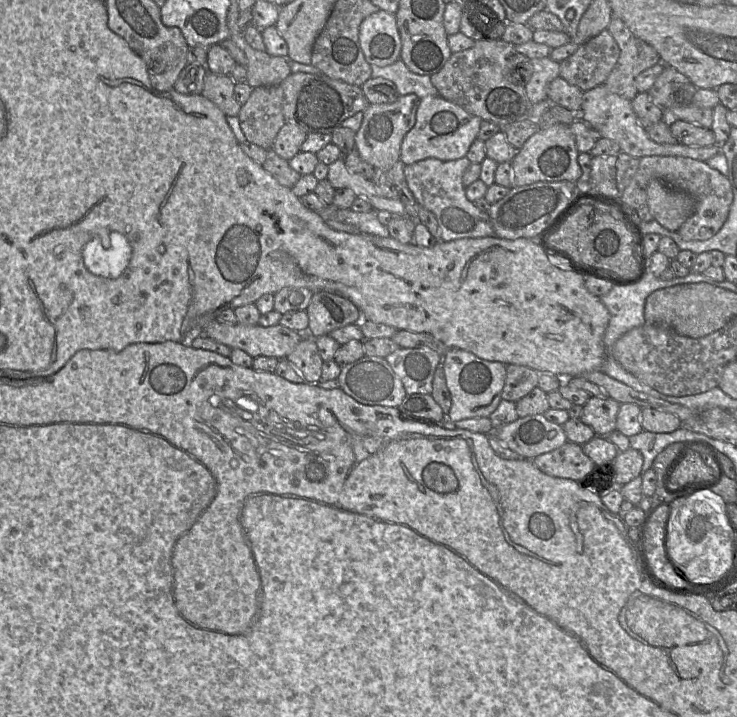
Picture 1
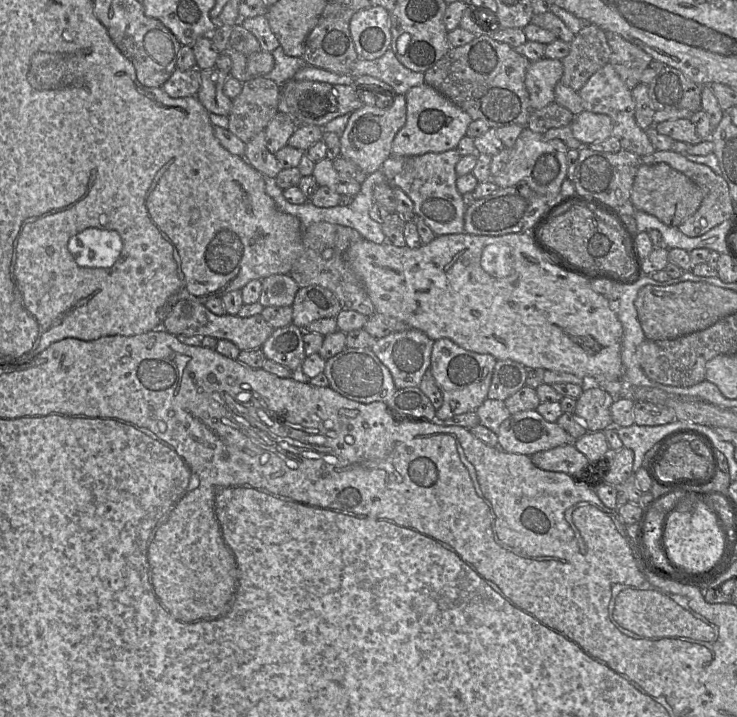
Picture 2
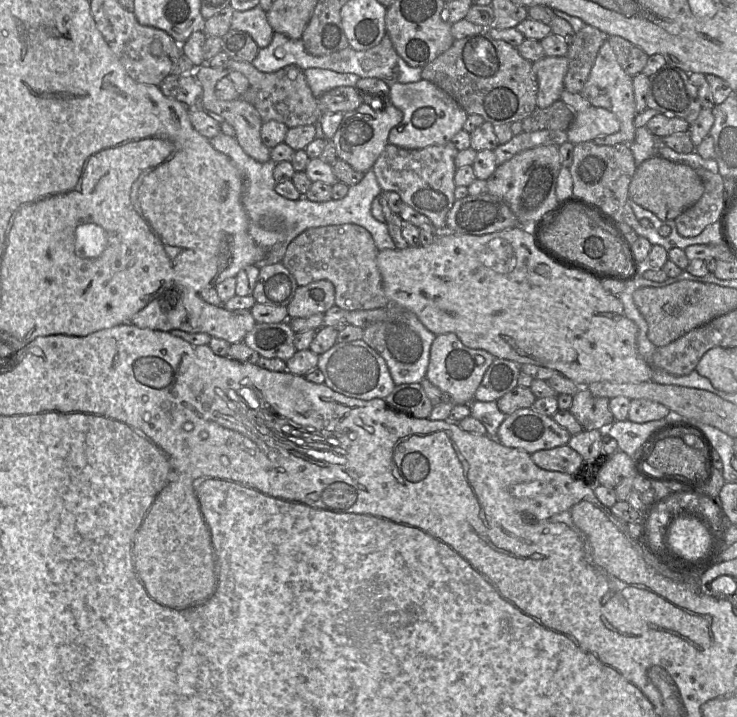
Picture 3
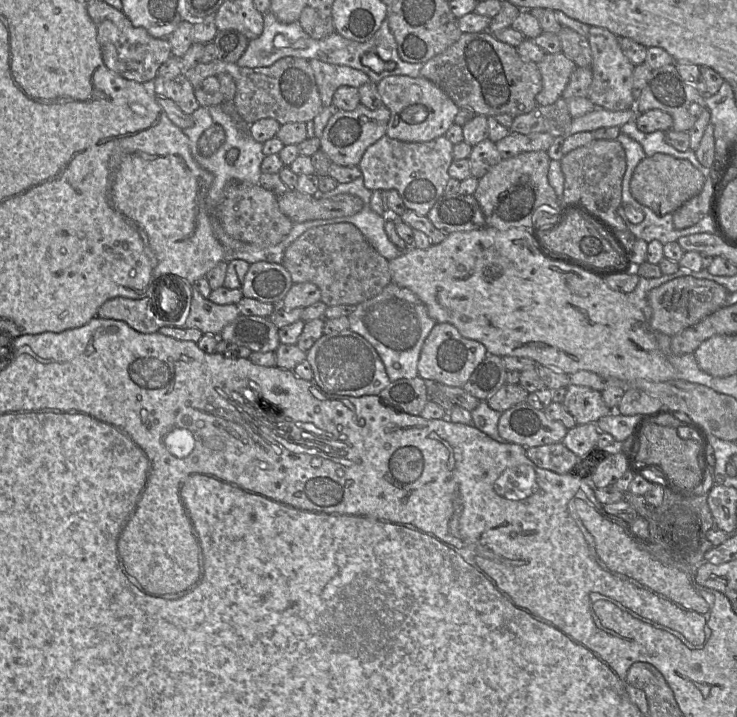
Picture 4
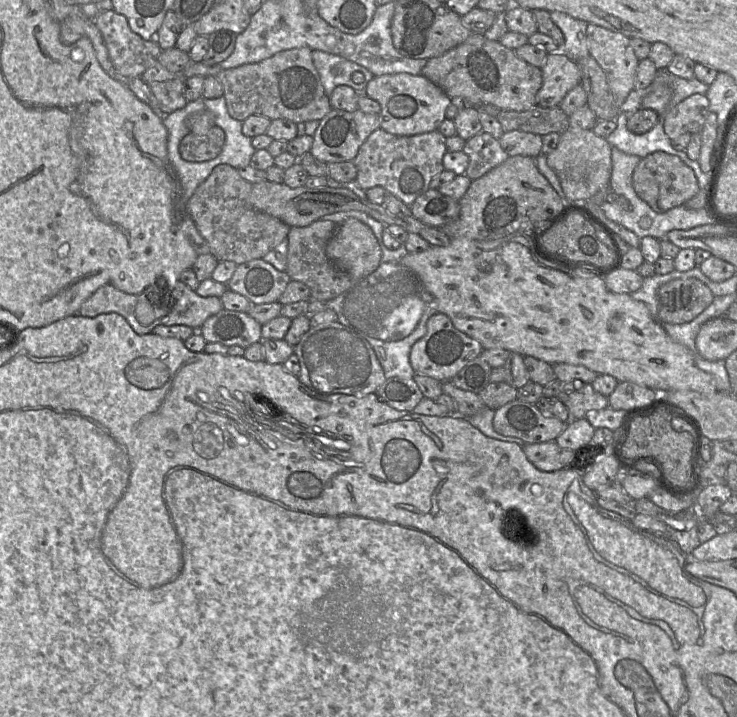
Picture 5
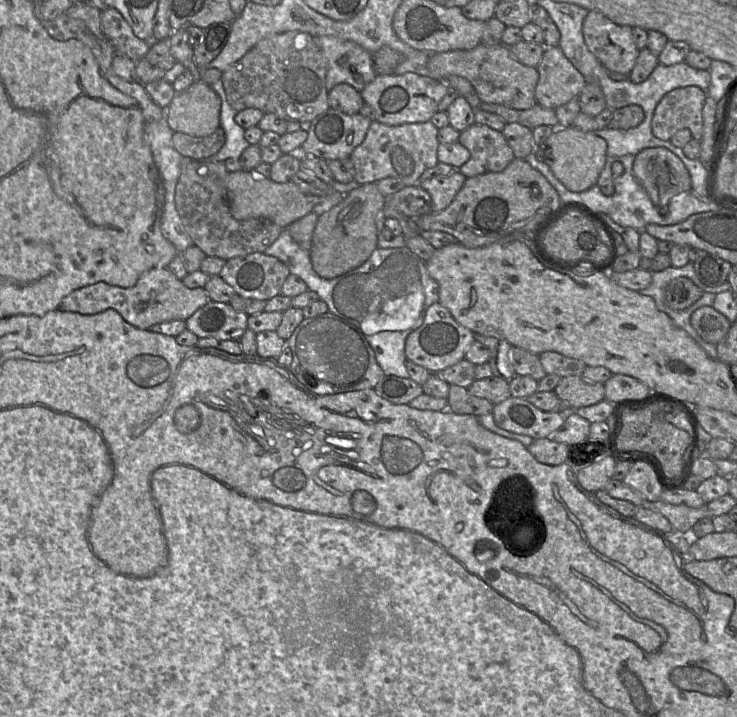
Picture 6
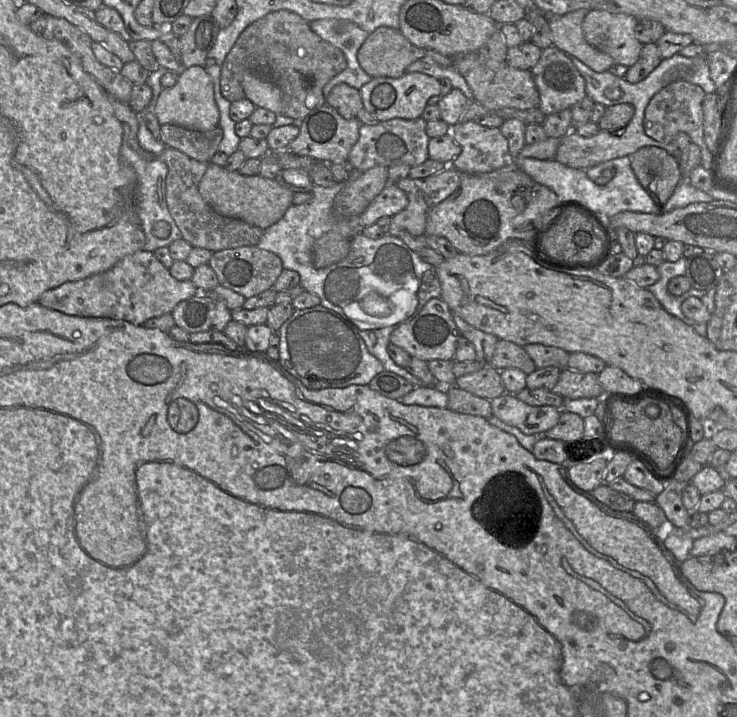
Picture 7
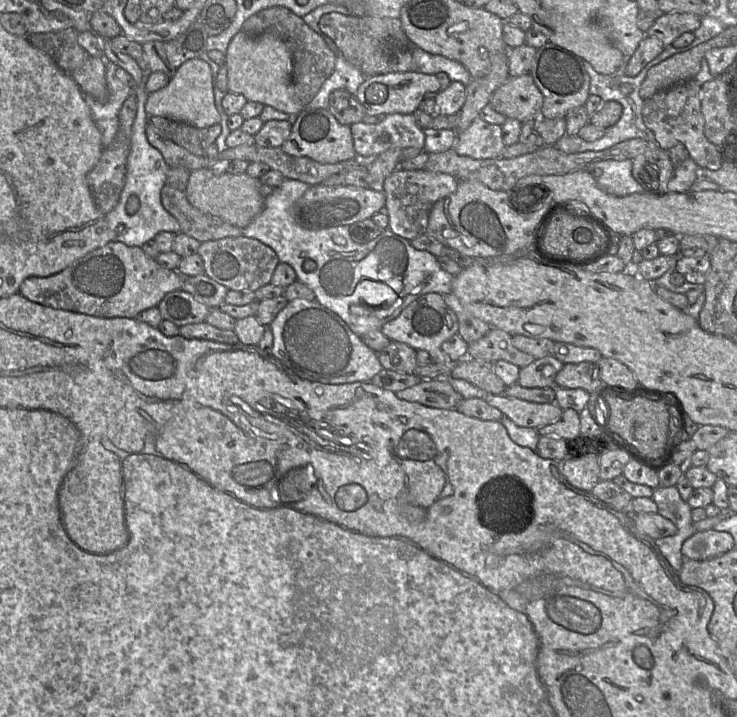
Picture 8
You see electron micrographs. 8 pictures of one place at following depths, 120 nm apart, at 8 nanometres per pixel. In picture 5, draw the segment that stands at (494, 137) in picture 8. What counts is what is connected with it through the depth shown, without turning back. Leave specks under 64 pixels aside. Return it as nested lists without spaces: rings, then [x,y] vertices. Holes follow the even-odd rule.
[[[484,131],[466,140],[463,151],[469,157],[469,164],[464,175],[471,180],[482,177],[509,157],[502,149],[499,139]]]

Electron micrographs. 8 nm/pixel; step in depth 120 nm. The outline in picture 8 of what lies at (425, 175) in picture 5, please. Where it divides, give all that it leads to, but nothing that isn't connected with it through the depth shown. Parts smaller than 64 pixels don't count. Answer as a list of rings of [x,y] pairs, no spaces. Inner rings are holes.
[[[389,114],[380,123],[361,121],[352,124],[350,129],[354,149],[361,157],[378,156],[391,148],[424,151],[425,131],[417,125],[412,114]]]

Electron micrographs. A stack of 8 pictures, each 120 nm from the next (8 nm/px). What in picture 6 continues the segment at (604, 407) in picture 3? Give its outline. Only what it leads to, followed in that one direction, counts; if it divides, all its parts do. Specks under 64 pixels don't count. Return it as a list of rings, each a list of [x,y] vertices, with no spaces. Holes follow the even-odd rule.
[[[582,376],[562,377],[554,393],[570,409],[594,405],[605,399],[604,384],[588,382]]]

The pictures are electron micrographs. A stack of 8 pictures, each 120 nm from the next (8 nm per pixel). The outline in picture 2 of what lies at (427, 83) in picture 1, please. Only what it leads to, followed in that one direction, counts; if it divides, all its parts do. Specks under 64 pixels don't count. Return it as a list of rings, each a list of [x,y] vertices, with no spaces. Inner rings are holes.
[[[391,49],[375,60],[358,59],[351,76],[377,78],[390,85],[397,95],[405,95],[411,88],[425,84],[424,73],[406,68]]]

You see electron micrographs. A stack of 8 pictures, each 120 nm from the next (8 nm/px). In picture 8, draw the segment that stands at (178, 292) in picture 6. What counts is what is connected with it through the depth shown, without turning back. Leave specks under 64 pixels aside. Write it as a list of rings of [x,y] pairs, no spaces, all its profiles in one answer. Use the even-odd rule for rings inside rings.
[[[109,242],[78,259],[62,271],[47,277],[26,278],[19,294],[38,304],[102,318],[136,318],[142,311],[157,307],[167,293],[181,290],[183,276],[161,267],[141,247]]]

